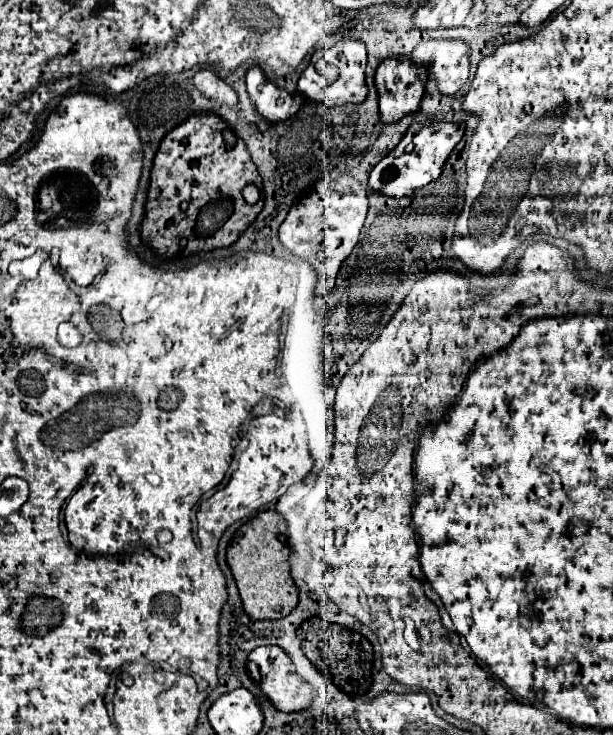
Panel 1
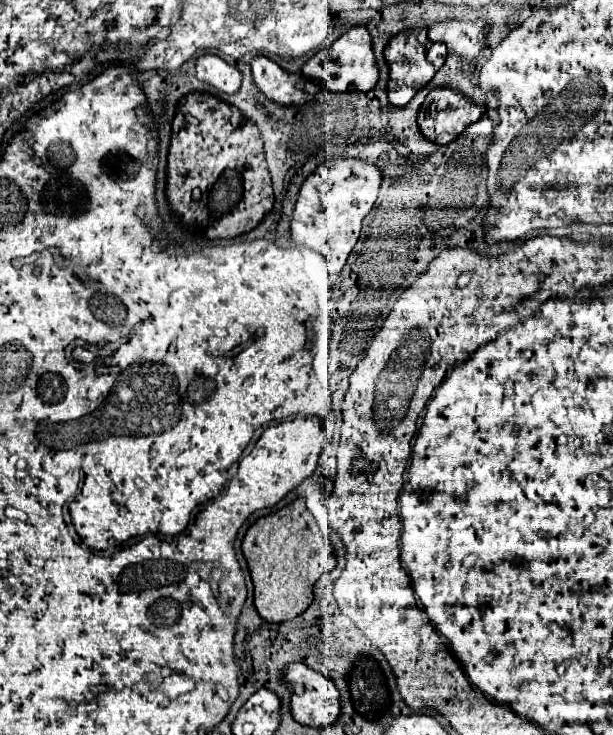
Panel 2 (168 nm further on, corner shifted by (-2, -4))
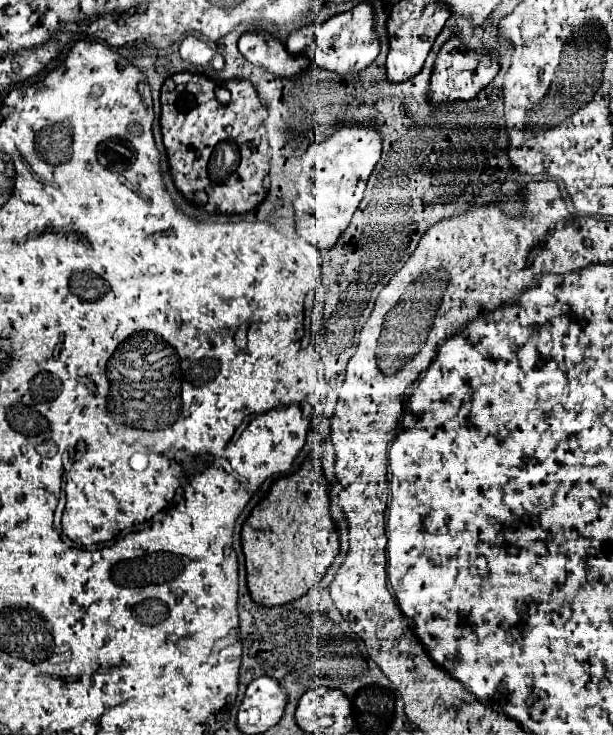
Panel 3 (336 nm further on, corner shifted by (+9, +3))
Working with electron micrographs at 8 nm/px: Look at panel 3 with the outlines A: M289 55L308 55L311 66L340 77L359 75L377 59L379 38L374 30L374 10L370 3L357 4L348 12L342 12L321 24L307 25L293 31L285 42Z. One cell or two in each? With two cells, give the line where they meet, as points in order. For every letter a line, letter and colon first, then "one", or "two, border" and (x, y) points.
A: one

